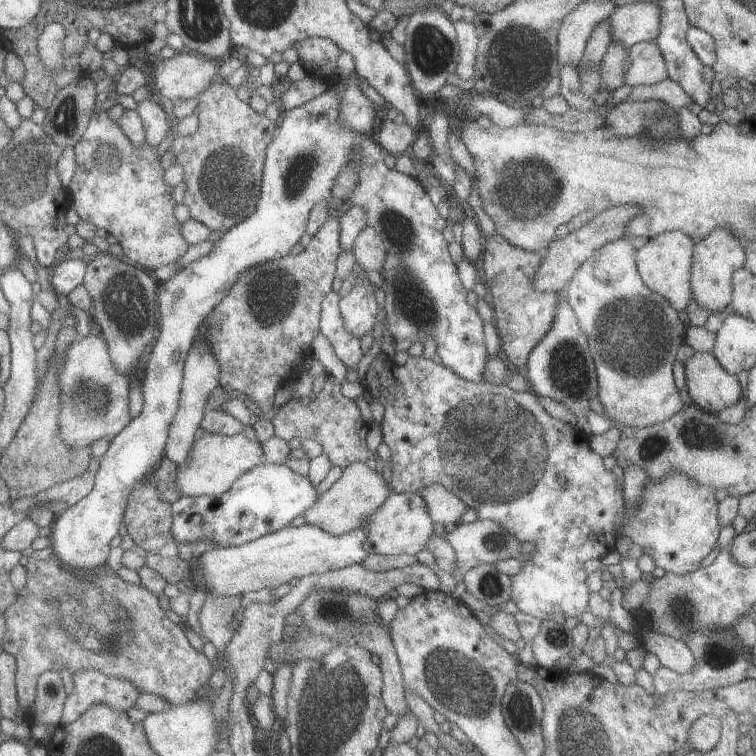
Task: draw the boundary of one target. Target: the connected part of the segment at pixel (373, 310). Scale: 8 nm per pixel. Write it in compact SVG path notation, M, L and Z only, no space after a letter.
M358 263L354 270L358 279L352 292L341 300L341 309L345 315L347 328L357 337L364 338L368 332L376 328L380 308L374 292L376 286L364 274L365 268Z

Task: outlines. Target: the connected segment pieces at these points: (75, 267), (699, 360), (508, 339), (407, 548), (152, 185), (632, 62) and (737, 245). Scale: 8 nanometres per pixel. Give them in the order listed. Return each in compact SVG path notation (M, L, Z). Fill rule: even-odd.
M66 258L63 263L51 270L50 284L61 297L67 299L71 292L85 284L88 272L89 263L87 258Z
M695 352L684 363L690 402L710 414L744 397L736 375L727 373L711 352Z
M496 232L485 240L482 268L486 284L490 286L492 292L494 322L506 358L518 369L527 363L530 351L550 330L560 292L535 291L530 286L531 278L542 262L543 251L522 250Z
M392 493L364 526L369 530L366 550L369 554L379 555L418 554L427 548L436 532L436 522L430 514L427 498L422 493Z
M101 103L75 149L79 169L68 189L72 204L82 220L93 222L100 230L104 228L113 234L124 247L124 257L148 271L176 263L188 252L191 244L186 240L183 224L176 218L178 203L174 201L174 188L166 184L166 168L160 161L159 149L150 143L137 147L124 132L123 126L108 117L107 110L101 107Z
M655 40L633 44L629 48L629 67L624 82L636 85L653 85L668 78L662 53Z
M714 229L694 245L690 277L691 298L703 309L711 313L720 313L728 308L733 291L732 275L745 263L743 242L726 229Z

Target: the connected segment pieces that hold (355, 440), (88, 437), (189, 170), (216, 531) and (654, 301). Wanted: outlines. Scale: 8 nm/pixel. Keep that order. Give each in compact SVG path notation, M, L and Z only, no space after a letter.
M327 375L323 389L309 405L304 405L301 399L294 397L277 412L273 421L277 435L284 440L290 441L299 437L318 441L336 467L347 469L358 461L367 462L376 470L382 467L378 453L366 447L366 434L370 430L370 423L364 420L355 400L344 396L342 381L332 375Z
M89 335L76 341L67 352L67 362L61 374L63 386L63 413L61 414L62 436L71 447L92 446L104 437L117 437L135 419L130 412L132 378L122 374L113 361L109 342L104 336Z
M224 78L216 79L216 82L203 92L198 106L201 118L198 132L189 137L178 137L170 151L175 155L174 164L180 164L185 170L184 181L188 190L184 203L190 208L192 218L203 222L213 231L220 230L225 234L257 212L263 193L269 146L277 136L278 122L244 102L238 96L238 89L232 88Z
M286 463L255 466L241 476L237 484L221 497L184 495L173 504L174 536L180 543L205 540L206 550L216 547L239 547L278 532L308 512L322 495L310 477L292 470Z
M627 235L607 242L576 269L570 284L563 291L589 342L597 372L597 398L604 406L602 415L622 426L634 428L664 422L683 408L674 384L672 365L678 347L684 344L685 339L678 311L642 282L636 266L636 251L632 238Z

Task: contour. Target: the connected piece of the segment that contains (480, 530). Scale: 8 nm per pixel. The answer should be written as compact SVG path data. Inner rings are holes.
M476 519L471 523L460 523L450 529L447 539L454 546L456 553L455 571L452 576L461 581L468 569L482 563L494 563L507 558L516 558L521 553L521 542L504 529L500 523L490 519Z

